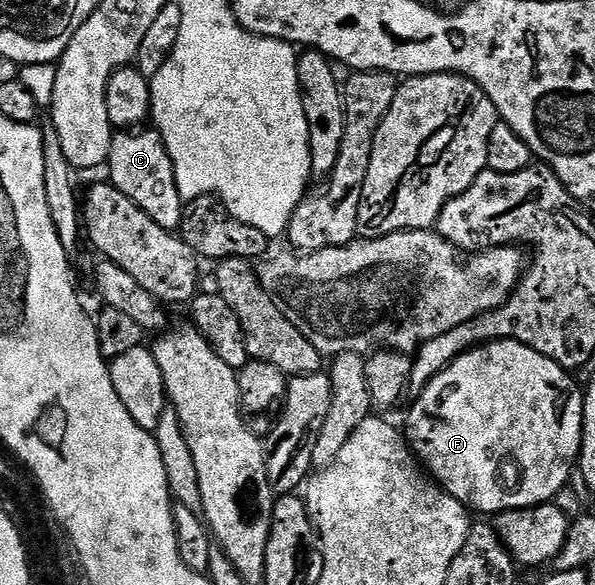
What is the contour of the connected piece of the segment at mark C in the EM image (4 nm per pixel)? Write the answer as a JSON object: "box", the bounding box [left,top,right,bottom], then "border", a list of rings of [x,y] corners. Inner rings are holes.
{"box":[108,130,268,261],"border":[[[146,130],[118,133],[111,138],[108,158],[110,186],[116,188],[124,197],[131,199],[141,211],[148,213],[148,217],[152,217],[152,221],[156,221],[156,225],[160,225],[164,230],[171,233],[177,232],[179,230],[177,227],[182,223],[180,238],[192,248],[195,256],[203,260],[204,258],[214,259],[213,261],[261,260],[267,254],[265,253],[268,246],[266,235],[236,218],[222,204],[221,199],[213,195],[202,195],[198,199],[189,200],[185,204],[186,212],[182,215],[184,201],[178,193],[170,155],[167,154],[166,146],[162,144],[162,137],[157,130]]]}

